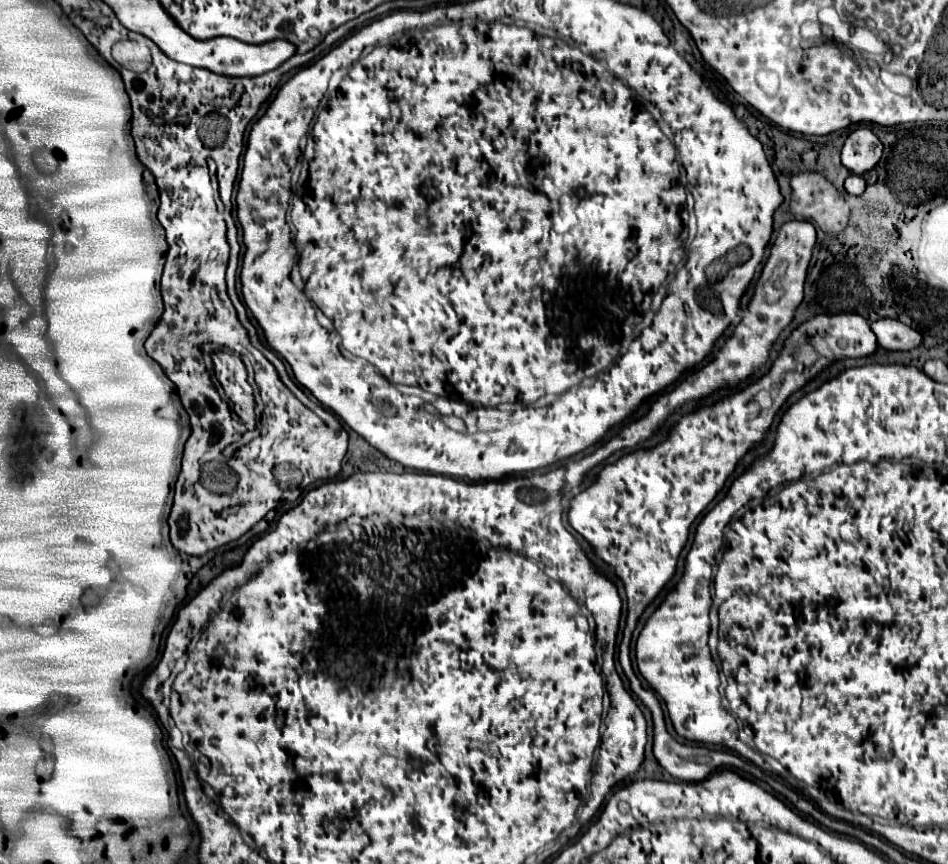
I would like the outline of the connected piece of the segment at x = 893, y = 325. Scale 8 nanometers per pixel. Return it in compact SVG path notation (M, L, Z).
M892 318L872 322L872 330L878 338L878 344L886 350L914 350L922 342L920 332Z

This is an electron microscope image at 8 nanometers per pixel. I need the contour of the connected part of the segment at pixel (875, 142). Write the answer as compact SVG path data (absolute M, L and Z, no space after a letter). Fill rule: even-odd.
M858 128L850 132L842 148L842 164L854 172L864 174L872 170L882 156L882 142L870 128Z

